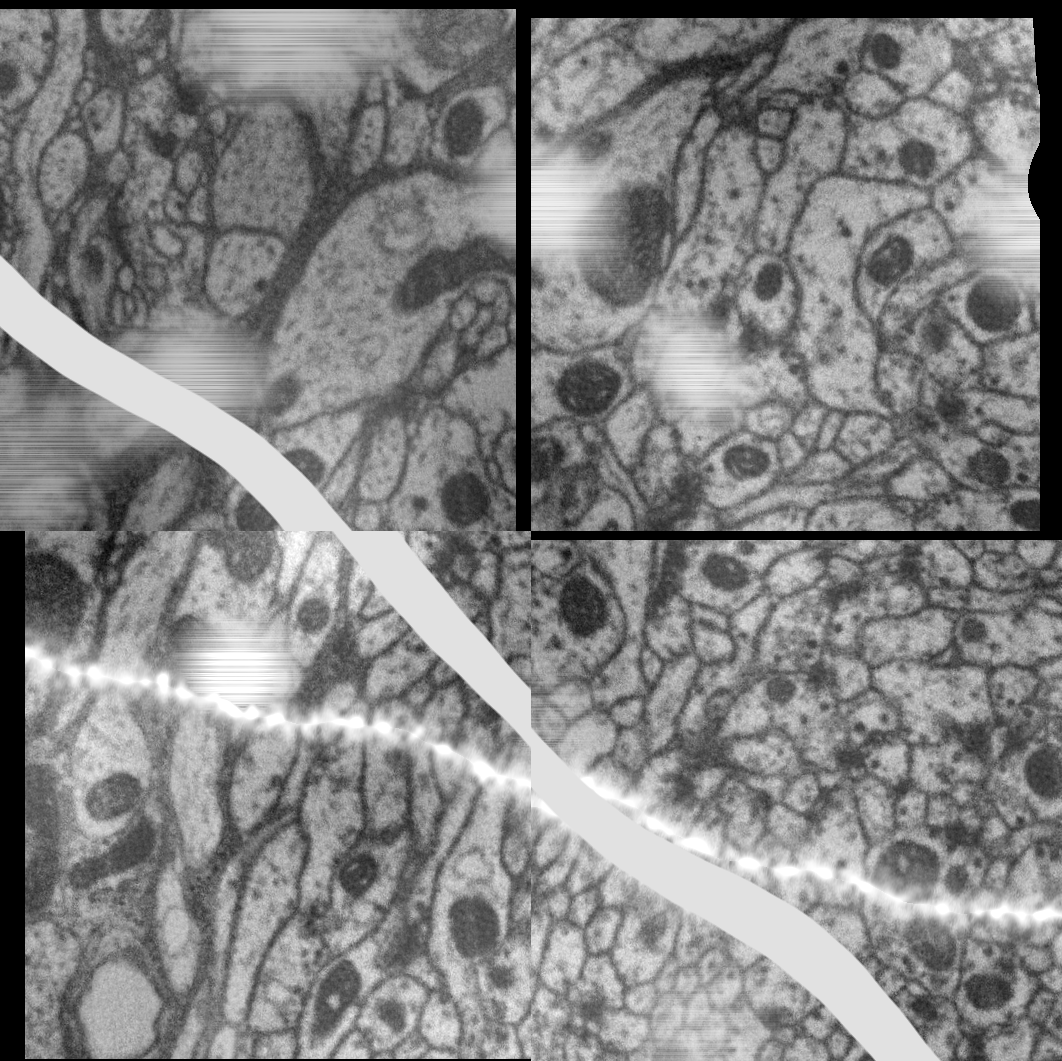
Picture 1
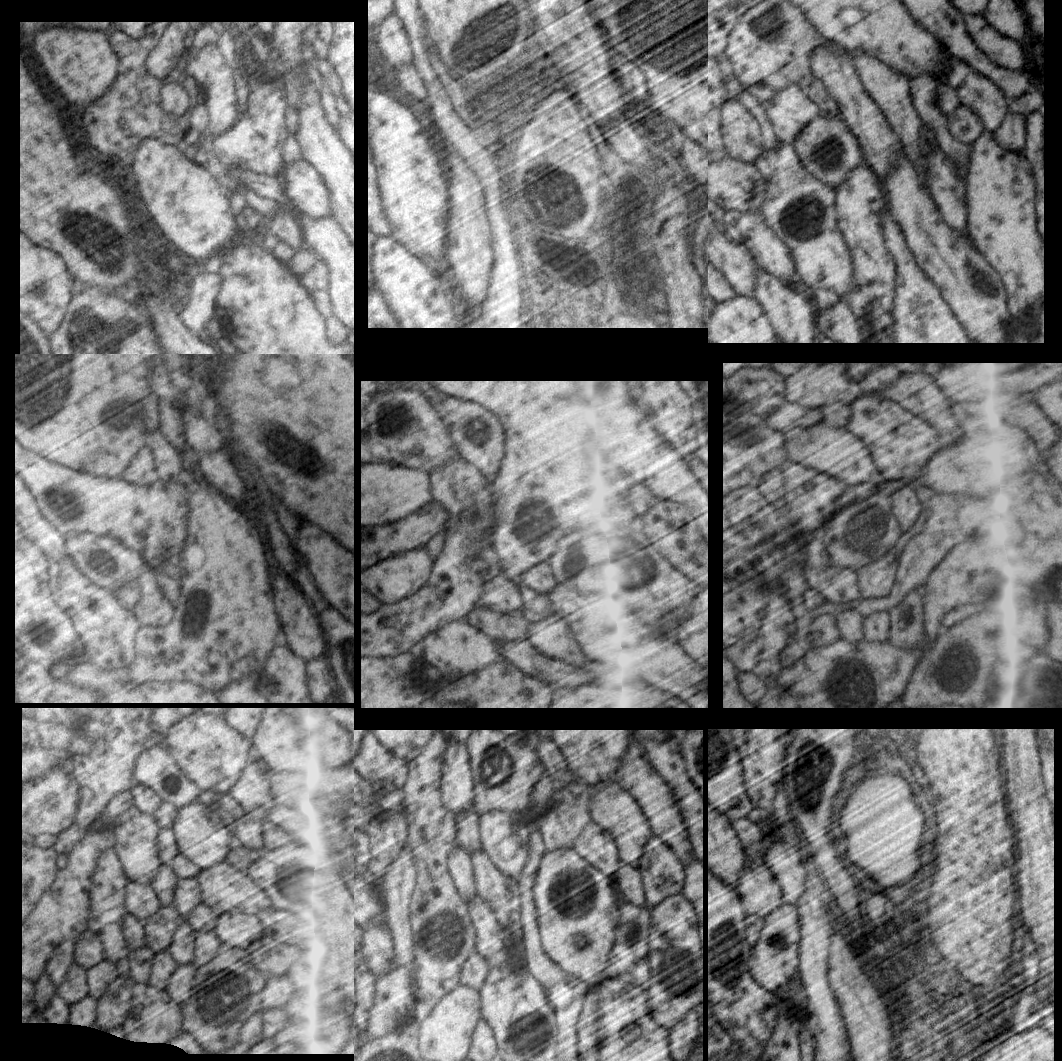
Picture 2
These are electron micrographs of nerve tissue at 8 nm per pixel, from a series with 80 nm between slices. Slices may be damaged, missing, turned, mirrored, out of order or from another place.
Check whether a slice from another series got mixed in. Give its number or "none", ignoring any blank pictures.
none

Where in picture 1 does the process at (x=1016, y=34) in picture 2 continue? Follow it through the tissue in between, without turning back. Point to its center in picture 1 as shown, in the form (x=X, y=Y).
(x=359, y=581)

